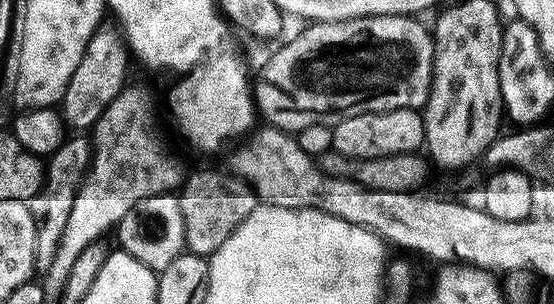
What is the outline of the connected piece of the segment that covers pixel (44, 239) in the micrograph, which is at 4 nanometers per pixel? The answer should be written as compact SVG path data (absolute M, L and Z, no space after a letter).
M73 134L65 143L48 157L45 169L45 182L41 189L27 201L33 221L39 222L39 230L35 230L35 266L39 266L39 274L51 270L51 262L55 258L55 250L63 236L63 226L67 226L67 218L71 214L71 206L75 202L75 194L84 179L88 163L91 159L91 140L85 134Z

